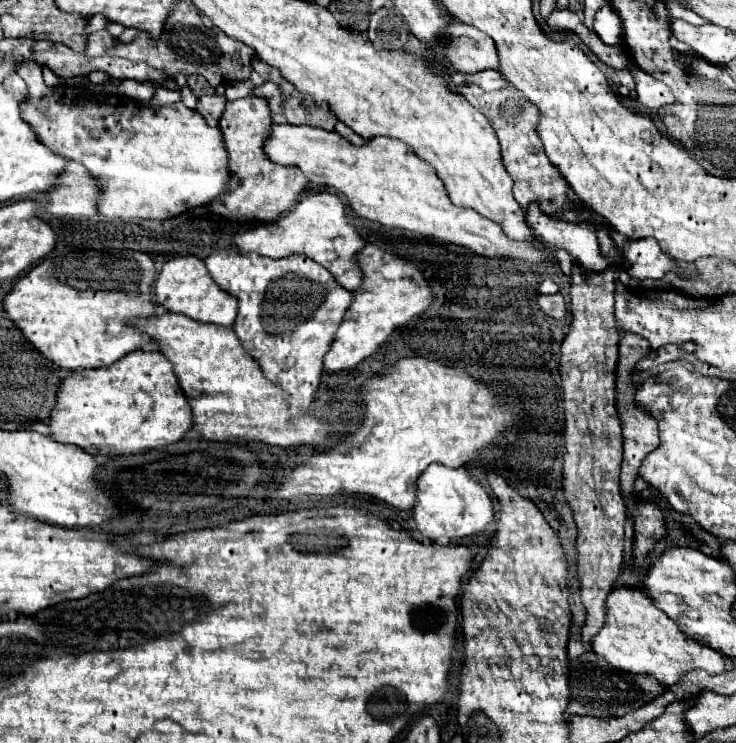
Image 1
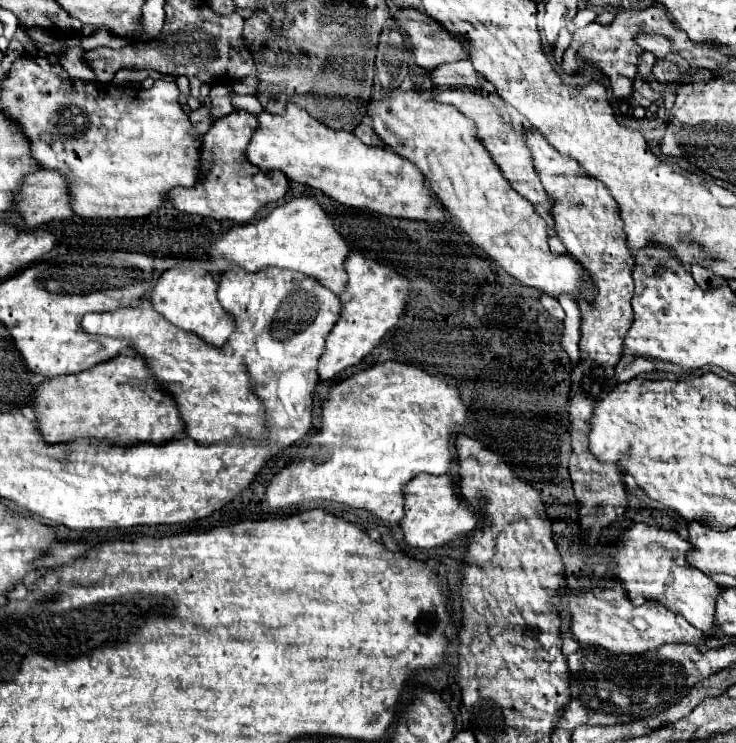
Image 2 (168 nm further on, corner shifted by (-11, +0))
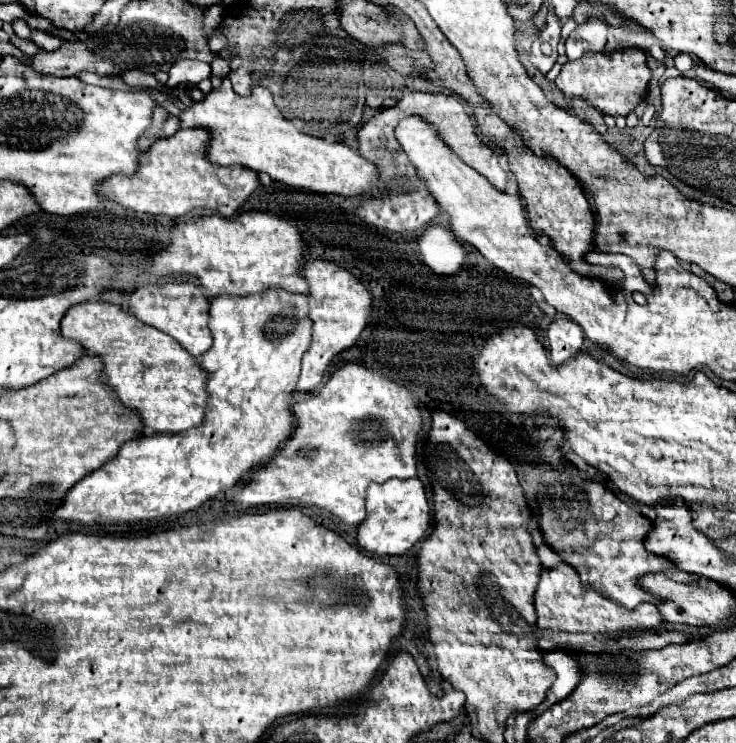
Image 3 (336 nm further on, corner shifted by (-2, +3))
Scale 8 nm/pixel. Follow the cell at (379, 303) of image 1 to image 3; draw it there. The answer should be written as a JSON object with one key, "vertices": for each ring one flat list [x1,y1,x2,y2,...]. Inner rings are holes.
{"vertices":[[326,259,306,261,300,269,300,275,308,281,308,305,314,327,310,347,302,359,302,373,296,391,310,393,316,389,316,385,320,385,322,375,334,359,334,355,352,347,358,341,362,329,368,323,368,317,372,315,372,295,360,279]]}

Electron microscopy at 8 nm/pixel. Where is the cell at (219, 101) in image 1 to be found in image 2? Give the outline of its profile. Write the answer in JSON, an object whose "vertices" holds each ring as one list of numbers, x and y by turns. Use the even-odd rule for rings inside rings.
{"vertices":[[205,102,199,110,193,110,189,114,193,126,197,128,199,134,205,134,213,126,213,116,211,116,211,102]]}

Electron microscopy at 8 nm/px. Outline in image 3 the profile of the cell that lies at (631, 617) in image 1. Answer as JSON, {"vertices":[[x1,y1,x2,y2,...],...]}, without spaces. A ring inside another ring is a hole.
{"vertices":[[560,563,554,569,542,569,538,587,534,591,534,607,538,621,536,625,540,629,552,629,552,631,568,631,568,633,626,633,632,629,654,629,662,623,662,617,652,603,642,603,636,609,622,607,610,599,604,599,590,587,584,587,580,583,578,573,568,567,566,563]]}

